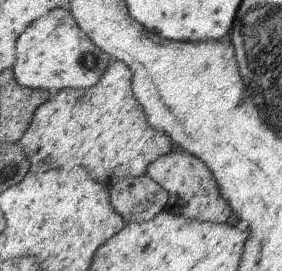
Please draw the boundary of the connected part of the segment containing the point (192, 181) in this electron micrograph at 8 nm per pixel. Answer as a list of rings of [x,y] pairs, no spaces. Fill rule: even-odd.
[[[173,148],[169,154],[159,157],[149,166],[146,174],[153,182],[160,184],[167,191],[168,204],[165,210],[171,214],[212,223],[227,222],[227,218],[231,216],[231,208],[221,198],[211,170],[199,158],[195,158],[183,150]]]

